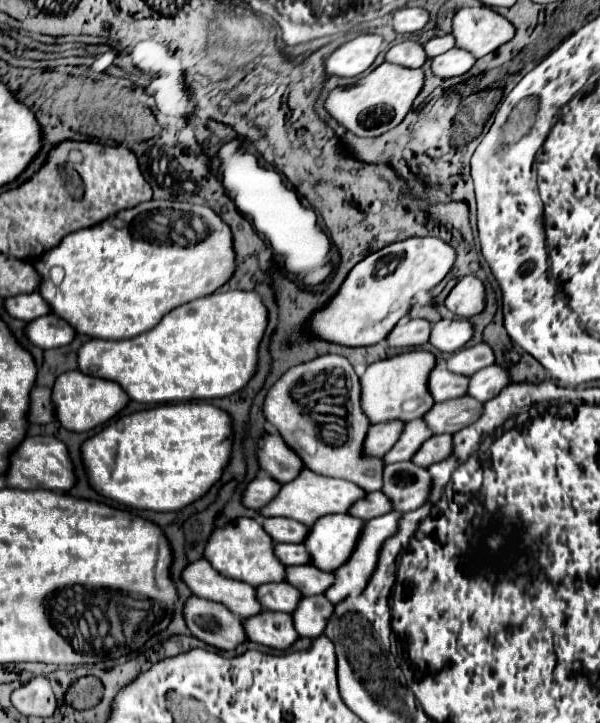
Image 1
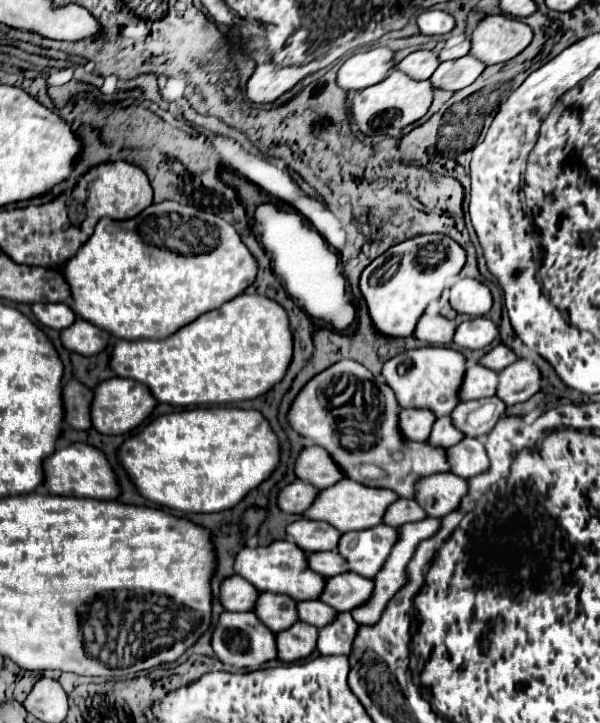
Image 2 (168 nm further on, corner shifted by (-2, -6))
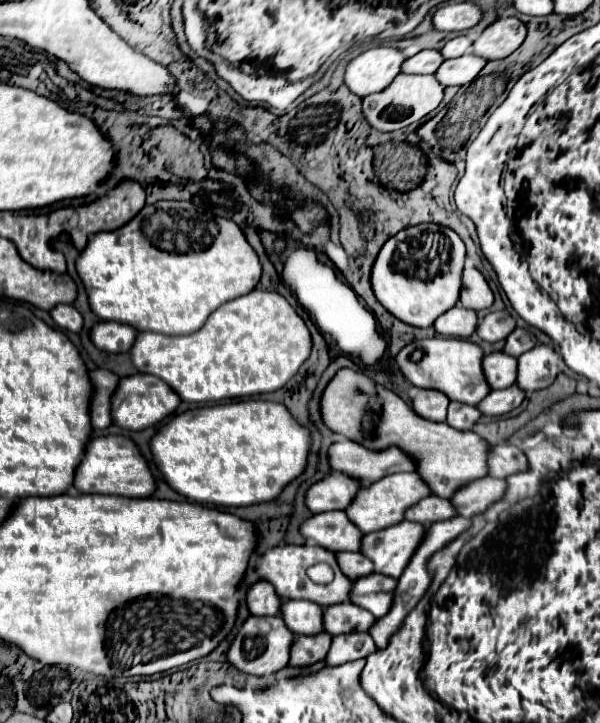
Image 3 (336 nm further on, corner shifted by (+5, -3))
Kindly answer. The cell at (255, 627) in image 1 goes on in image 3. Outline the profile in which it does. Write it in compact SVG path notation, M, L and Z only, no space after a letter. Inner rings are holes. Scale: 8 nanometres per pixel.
M320 633L320 635L298 635L292 651L290 651L290 665L292 667L310 667L318 661L324 661L324 655L328 655L328 647L332 643L332 635Z

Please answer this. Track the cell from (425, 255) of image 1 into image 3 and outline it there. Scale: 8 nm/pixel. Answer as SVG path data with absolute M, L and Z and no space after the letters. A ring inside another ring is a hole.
M436 223L406 227L390 237L372 267L372 289L384 307L400 321L414 327L432 327L444 311L456 307L462 289L466 247L460 235Z

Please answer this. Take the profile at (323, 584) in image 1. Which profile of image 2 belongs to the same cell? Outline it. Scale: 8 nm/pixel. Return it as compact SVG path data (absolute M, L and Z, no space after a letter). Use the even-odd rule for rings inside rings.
M347 572L347 574L337 574L337 576L331 576L331 578L325 578L325 588L323 588L323 594L319 596L319 600L327 602L331 608L335 610L351 610L359 604L363 604L369 596L371 596L371 590L373 590L373 582L359 576L359 574L353 574L353 572Z

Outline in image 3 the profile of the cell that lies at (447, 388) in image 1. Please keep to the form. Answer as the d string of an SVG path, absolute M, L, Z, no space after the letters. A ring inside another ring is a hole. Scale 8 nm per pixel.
M494 351L484 357L484 373L492 389L506 389L516 383L516 357Z

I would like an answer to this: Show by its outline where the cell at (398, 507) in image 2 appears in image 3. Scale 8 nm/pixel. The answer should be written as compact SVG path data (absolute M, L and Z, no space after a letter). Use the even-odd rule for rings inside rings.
M426 497L424 501L414 505L414 511L406 513L410 521L418 521L418 523L436 523L436 521L444 521L450 517L456 517L458 511L456 507L448 501L448 499L440 499L440 497Z

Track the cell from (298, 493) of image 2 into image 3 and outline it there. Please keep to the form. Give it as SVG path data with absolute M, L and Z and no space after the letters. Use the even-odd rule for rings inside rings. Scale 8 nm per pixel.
M328 475L316 485L310 487L306 495L306 505L318 513L318 511L344 511L348 503L352 503L352 495L360 491L364 483L358 479L352 479L350 475Z

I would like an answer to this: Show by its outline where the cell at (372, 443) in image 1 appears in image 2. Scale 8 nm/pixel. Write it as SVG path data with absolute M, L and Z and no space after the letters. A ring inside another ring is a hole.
M401 410L399 412L399 432L403 438L421 442L429 436L435 416L429 410Z

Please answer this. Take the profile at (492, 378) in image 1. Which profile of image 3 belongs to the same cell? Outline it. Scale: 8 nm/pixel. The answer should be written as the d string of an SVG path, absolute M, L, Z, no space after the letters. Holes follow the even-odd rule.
M536 345L518 357L518 385L532 395L538 389L546 389L560 373L560 359L552 345Z

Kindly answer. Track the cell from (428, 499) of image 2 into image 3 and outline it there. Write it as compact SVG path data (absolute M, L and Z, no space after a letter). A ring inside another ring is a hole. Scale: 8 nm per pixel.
M478 479L468 487L462 487L454 497L452 503L462 517L474 517L484 513L490 505L498 503L506 495L508 483L506 479Z

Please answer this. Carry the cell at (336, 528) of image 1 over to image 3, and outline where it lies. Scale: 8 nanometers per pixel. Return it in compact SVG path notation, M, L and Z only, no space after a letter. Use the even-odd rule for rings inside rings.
M402 521L396 527L388 527L384 531L368 533L362 541L362 553L374 563L376 571L388 577L398 579L400 571L404 571L412 551L416 551L416 543L420 543L420 535L424 535L426 525L414 521Z

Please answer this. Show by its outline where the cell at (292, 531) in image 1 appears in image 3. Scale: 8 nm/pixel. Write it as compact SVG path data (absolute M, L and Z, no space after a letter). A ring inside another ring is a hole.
M342 511L312 515L302 523L300 531L306 539L312 539L318 545L336 553L360 551L360 543L364 537L364 533Z

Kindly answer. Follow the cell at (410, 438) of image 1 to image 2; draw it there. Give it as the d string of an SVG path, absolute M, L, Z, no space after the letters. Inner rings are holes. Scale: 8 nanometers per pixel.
M443 416L443 418L437 418L435 420L435 426L431 428L431 434L427 438L427 442L431 442L431 446L453 446L455 442L459 442L463 438L463 434L459 430L453 428L449 416Z

